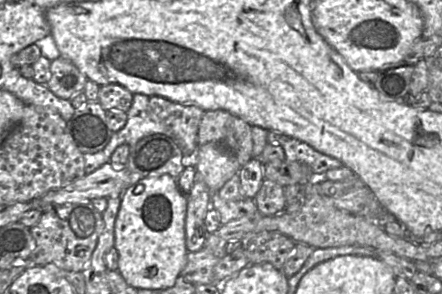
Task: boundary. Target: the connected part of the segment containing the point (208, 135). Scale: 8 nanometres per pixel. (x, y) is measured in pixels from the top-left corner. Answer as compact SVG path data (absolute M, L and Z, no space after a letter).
M225 110L204 112L197 142L200 146L209 142L221 144L235 156L240 167L253 157L251 125Z

